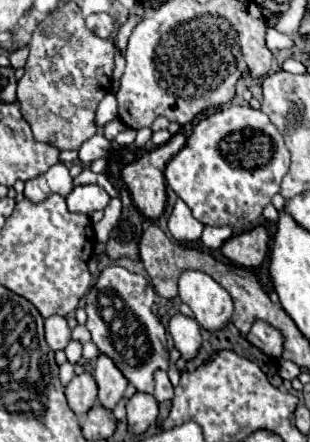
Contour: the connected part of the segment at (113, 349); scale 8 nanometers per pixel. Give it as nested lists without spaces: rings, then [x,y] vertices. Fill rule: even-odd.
[[[110,265],[100,273],[84,305],[88,313],[86,327],[92,333],[92,341],[116,363],[124,377],[144,393],[154,391],[152,373],[156,369],[168,369],[166,333],[160,319],[152,313],[154,297],[154,287],[144,275],[130,273],[120,265]]]

